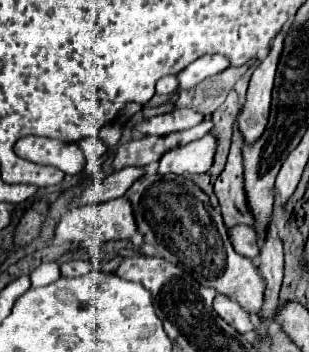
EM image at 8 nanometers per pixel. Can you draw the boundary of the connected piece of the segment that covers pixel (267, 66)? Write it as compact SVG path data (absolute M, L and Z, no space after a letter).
M279 34L275 38L271 52L255 68L255 72L251 76L249 90L247 90L247 102L241 108L239 118L237 118L239 132L241 132L243 142L247 146L255 144L261 138L261 134L265 132L265 124L267 124L267 118L270 114L273 78L275 78L277 60L281 56L281 48L283 48L283 34Z

